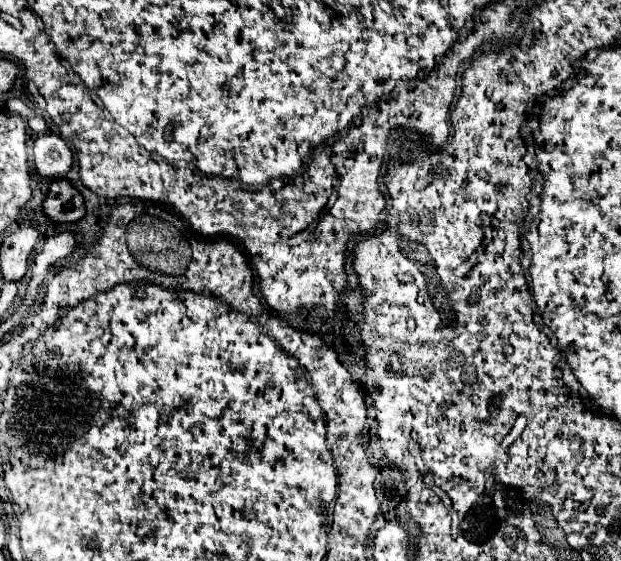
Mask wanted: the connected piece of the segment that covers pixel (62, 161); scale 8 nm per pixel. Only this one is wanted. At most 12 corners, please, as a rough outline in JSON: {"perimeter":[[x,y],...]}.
{"perimeter":[[57,134],[33,142],[35,172],[57,178],[69,172],[73,152]]}

